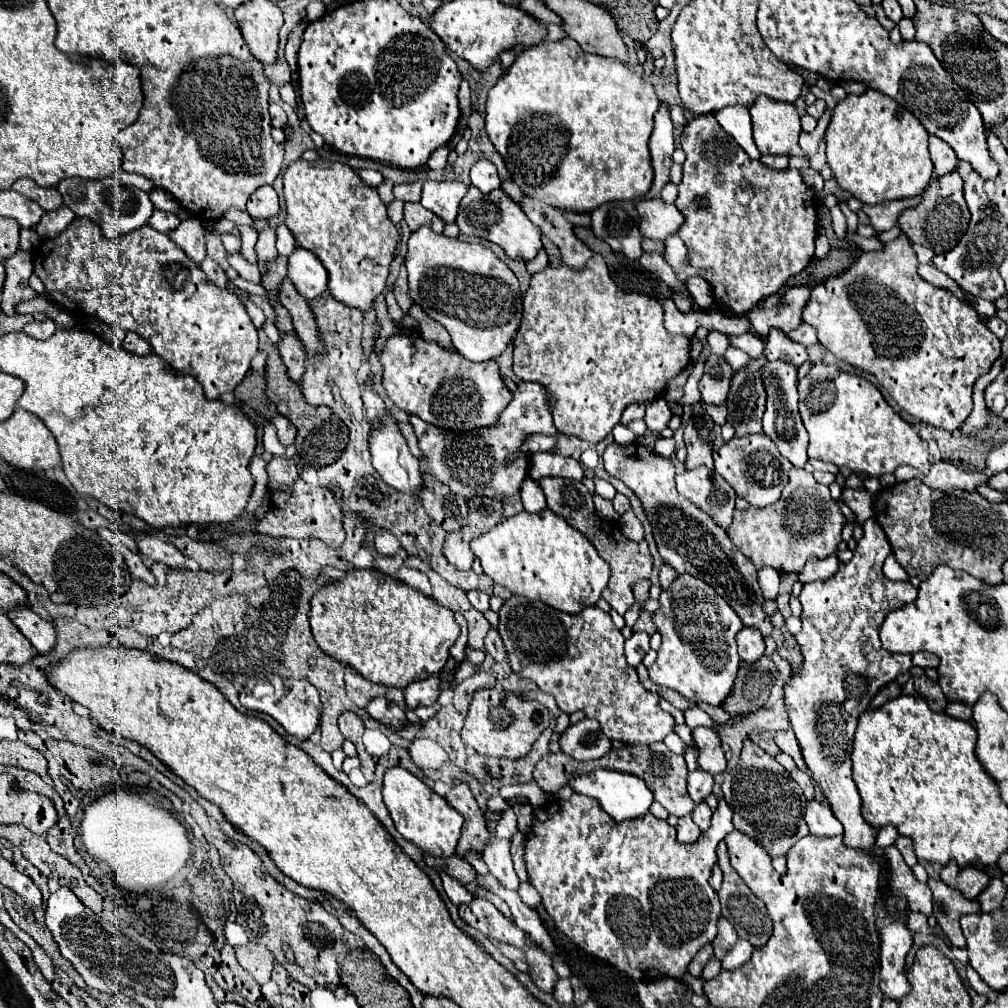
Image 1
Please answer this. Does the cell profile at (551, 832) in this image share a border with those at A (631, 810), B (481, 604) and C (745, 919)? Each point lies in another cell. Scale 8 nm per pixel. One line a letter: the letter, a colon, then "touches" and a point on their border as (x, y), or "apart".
A: touches (606, 812)
B: apart
C: touches (716, 851)

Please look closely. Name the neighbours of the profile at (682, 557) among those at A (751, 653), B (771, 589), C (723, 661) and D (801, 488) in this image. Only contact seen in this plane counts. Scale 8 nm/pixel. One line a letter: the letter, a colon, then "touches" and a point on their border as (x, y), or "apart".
A: touches (756, 628)
B: touches (759, 586)
C: touches (717, 593)
D: touches (740, 551)

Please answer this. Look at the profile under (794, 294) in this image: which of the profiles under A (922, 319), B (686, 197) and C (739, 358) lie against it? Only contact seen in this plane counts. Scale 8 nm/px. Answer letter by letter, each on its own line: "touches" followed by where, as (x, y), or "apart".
A: touches (806, 303)
B: touches (752, 309)
C: apart

